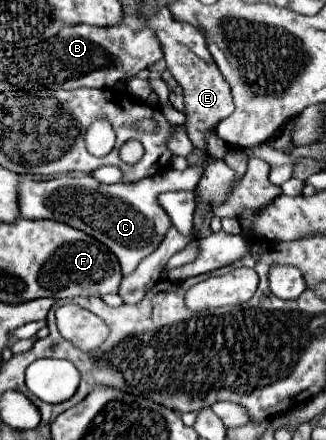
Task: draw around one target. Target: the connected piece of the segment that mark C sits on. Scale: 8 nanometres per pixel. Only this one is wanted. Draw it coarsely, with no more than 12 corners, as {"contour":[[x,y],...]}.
{"contour":[[206,155],[132,185],[20,183],[20,215],[110,247],[130,275],[172,227],[158,203],[194,189]]}

